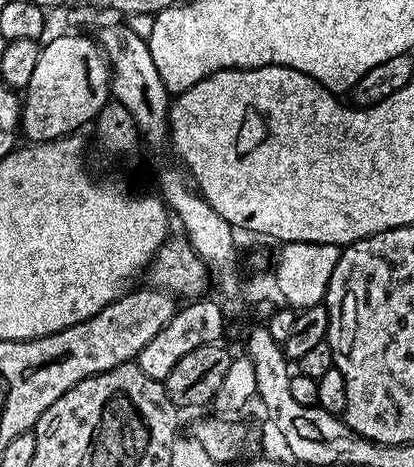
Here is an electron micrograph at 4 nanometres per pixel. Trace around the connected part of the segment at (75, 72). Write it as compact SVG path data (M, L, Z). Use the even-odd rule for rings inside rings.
M60 34L57 38L46 41L40 47L38 64L30 75L30 84L23 87L20 107L20 130L29 143L49 142L55 138L66 138L77 133L87 122L95 123L100 111L110 102L112 76L108 59L99 41L83 38L80 34Z

